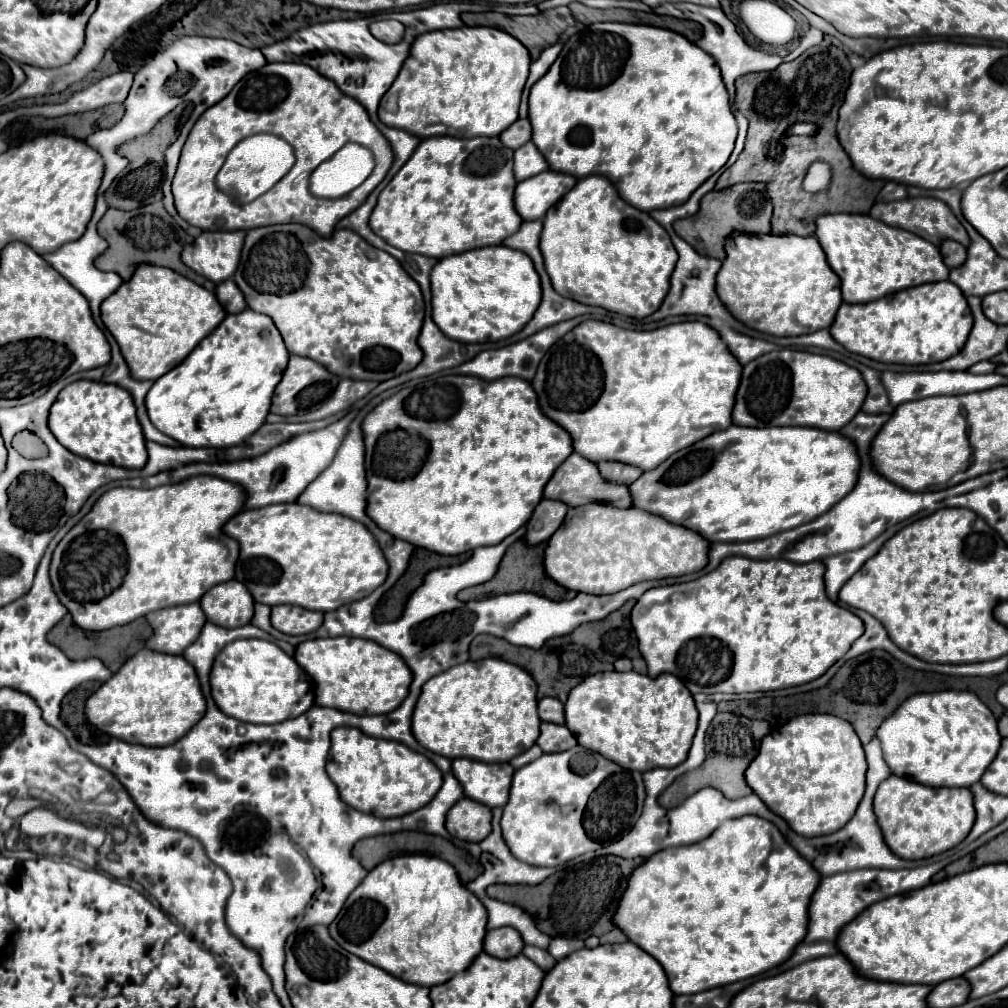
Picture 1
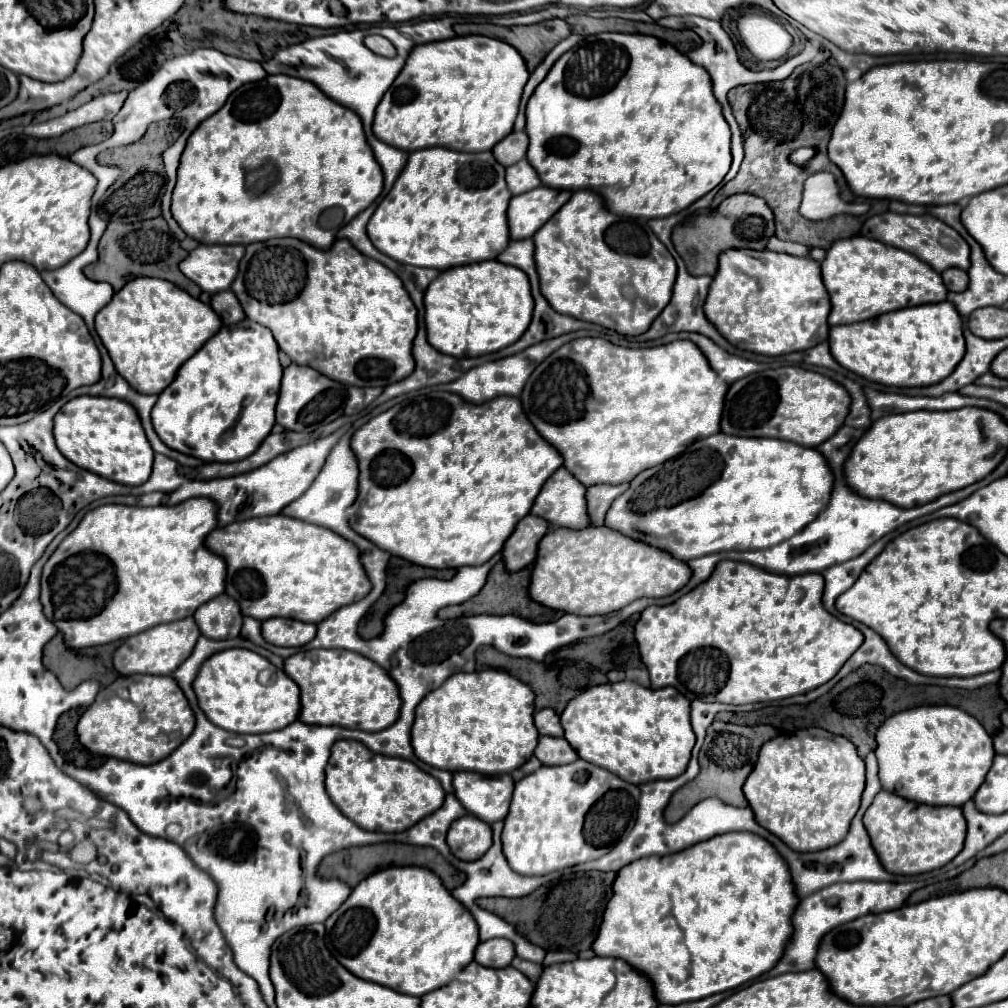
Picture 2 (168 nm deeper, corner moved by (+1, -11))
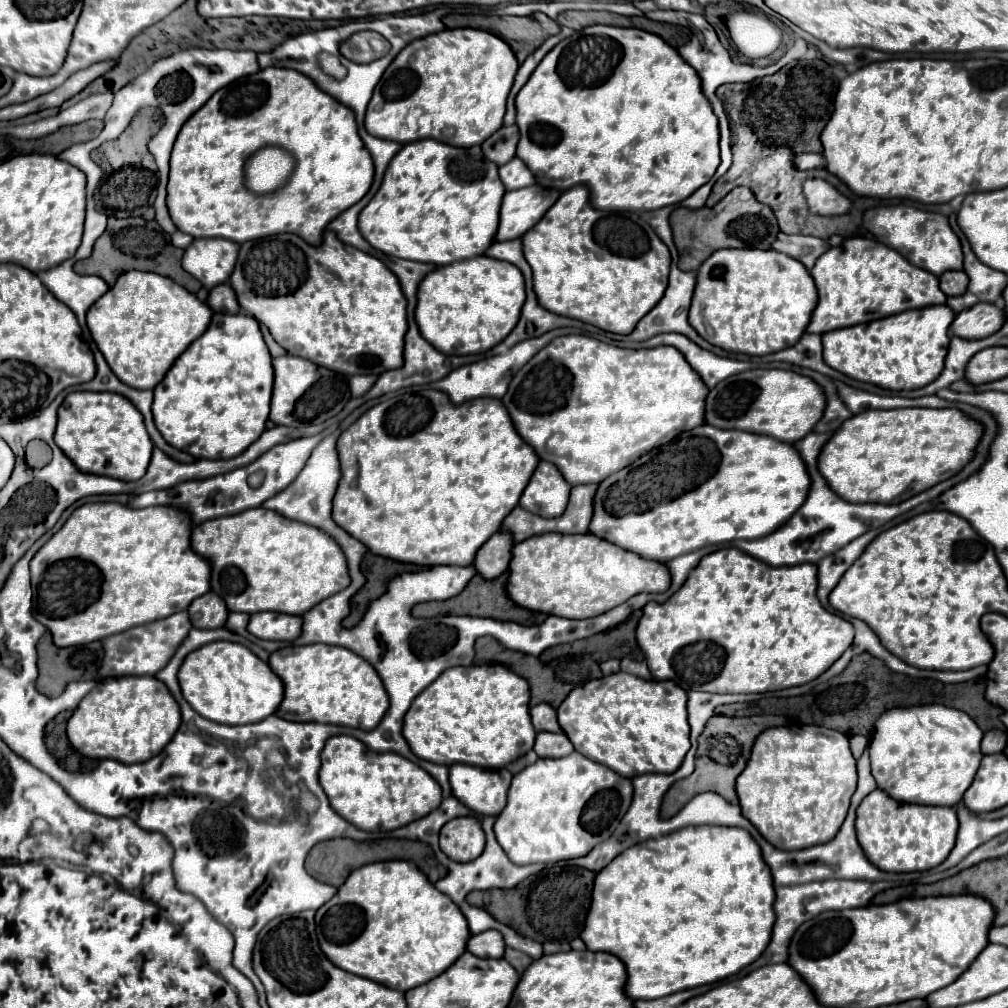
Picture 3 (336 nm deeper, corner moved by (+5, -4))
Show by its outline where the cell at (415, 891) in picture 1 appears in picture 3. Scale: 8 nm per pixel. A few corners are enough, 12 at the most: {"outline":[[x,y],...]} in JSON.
{"outline":[[414,863],[352,871],[316,911],[334,965],[404,993],[466,951]]}

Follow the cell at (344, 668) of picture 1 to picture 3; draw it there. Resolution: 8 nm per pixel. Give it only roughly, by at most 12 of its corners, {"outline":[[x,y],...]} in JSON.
{"outline":[[322,643],[274,651],[276,715],[370,731],[388,709],[378,673]]}

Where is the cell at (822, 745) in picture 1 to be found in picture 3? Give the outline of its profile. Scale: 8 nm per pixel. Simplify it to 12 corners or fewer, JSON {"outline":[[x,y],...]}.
{"outline":[[840,731],[758,735],[736,779],[776,849],[830,841],[856,791]]}

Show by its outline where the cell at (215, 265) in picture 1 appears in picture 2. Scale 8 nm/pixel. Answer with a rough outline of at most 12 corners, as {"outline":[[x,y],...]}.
{"outline":[[200,244],[180,270],[202,290],[228,290],[244,246]]}

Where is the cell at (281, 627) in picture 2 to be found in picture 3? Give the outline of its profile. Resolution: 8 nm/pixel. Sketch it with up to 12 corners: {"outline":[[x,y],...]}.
{"outline":[[254,613],[246,627],[258,639],[294,641],[300,615]]}

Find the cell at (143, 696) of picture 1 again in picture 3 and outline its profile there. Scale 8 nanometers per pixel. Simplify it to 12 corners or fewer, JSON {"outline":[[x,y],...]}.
{"outline":[[156,677],[98,681],[68,719],[90,759],[142,763],[180,709]]}

